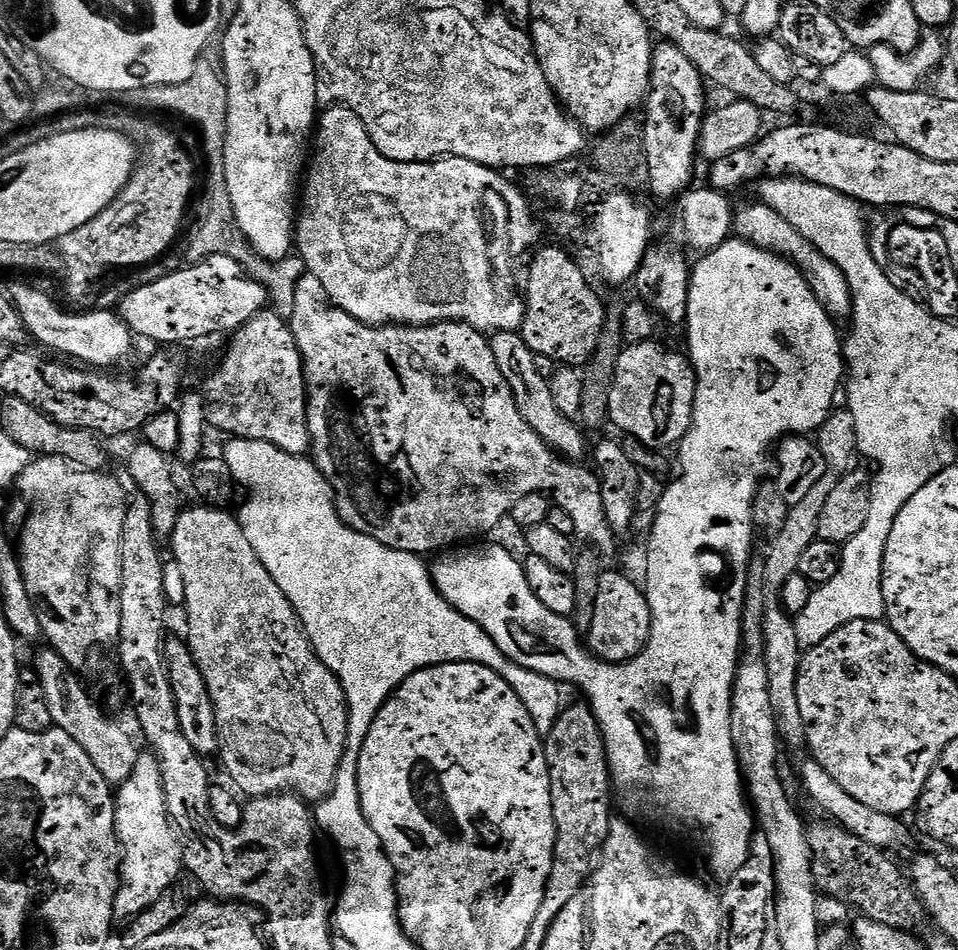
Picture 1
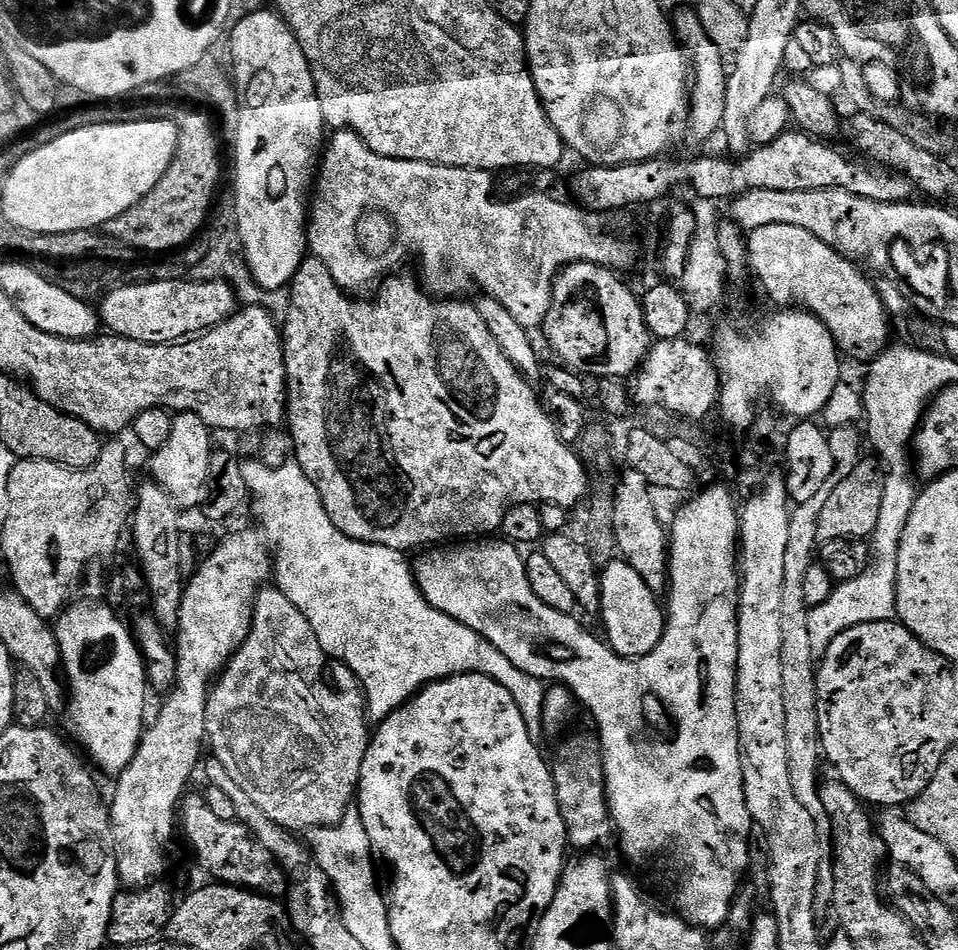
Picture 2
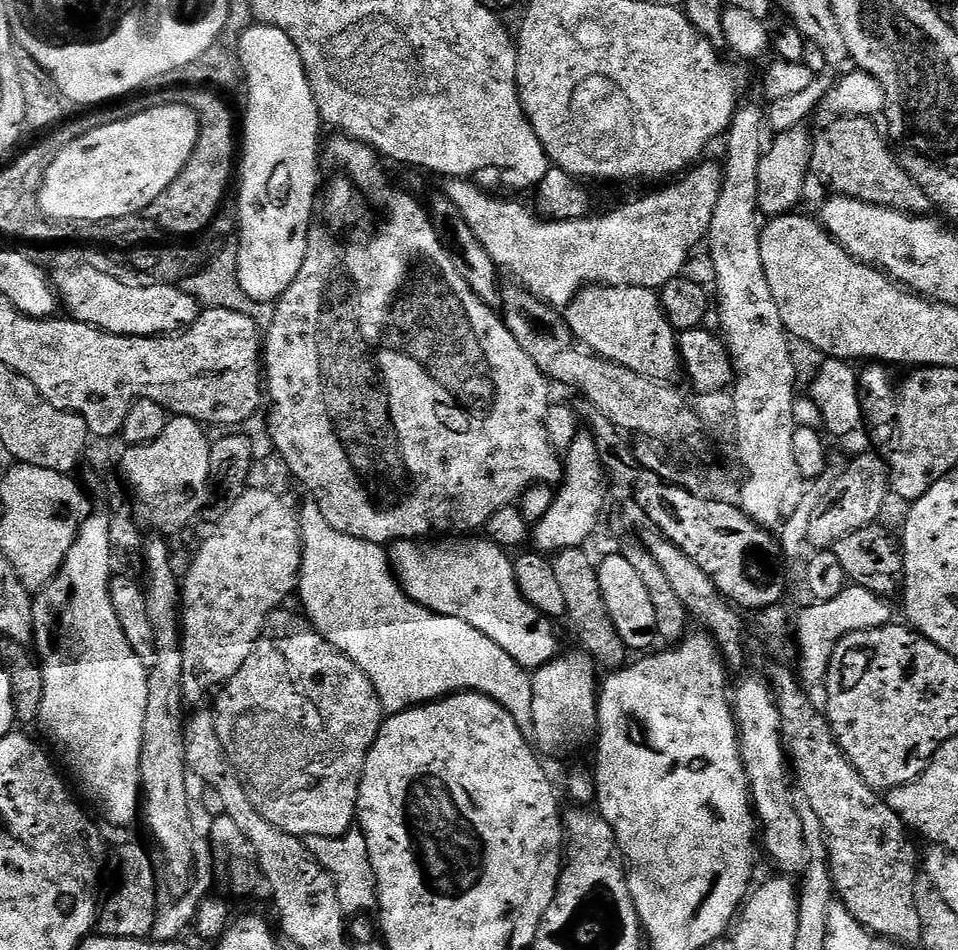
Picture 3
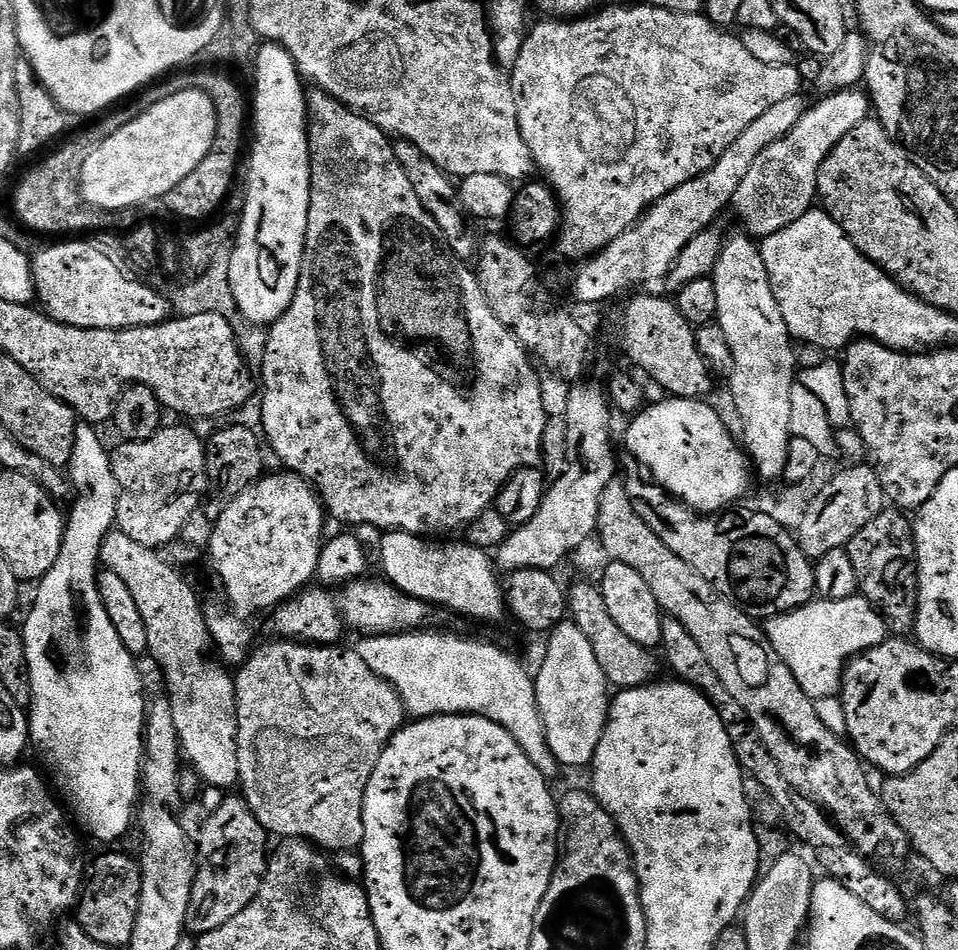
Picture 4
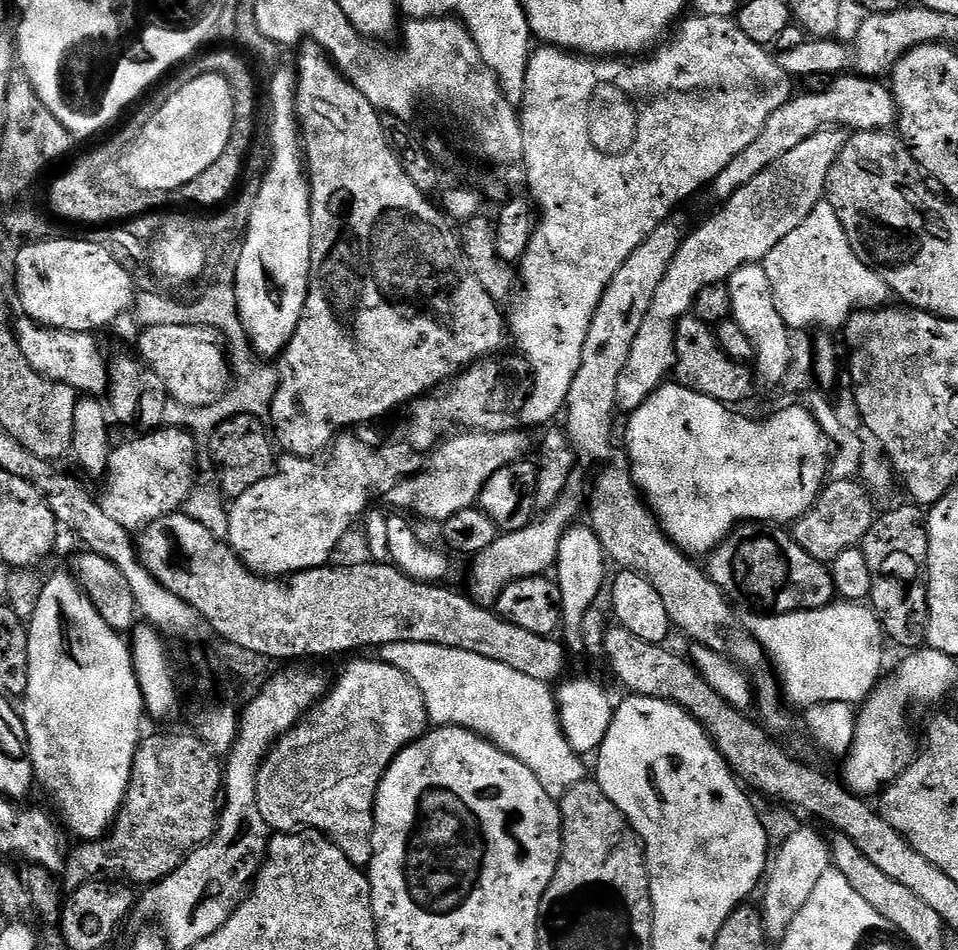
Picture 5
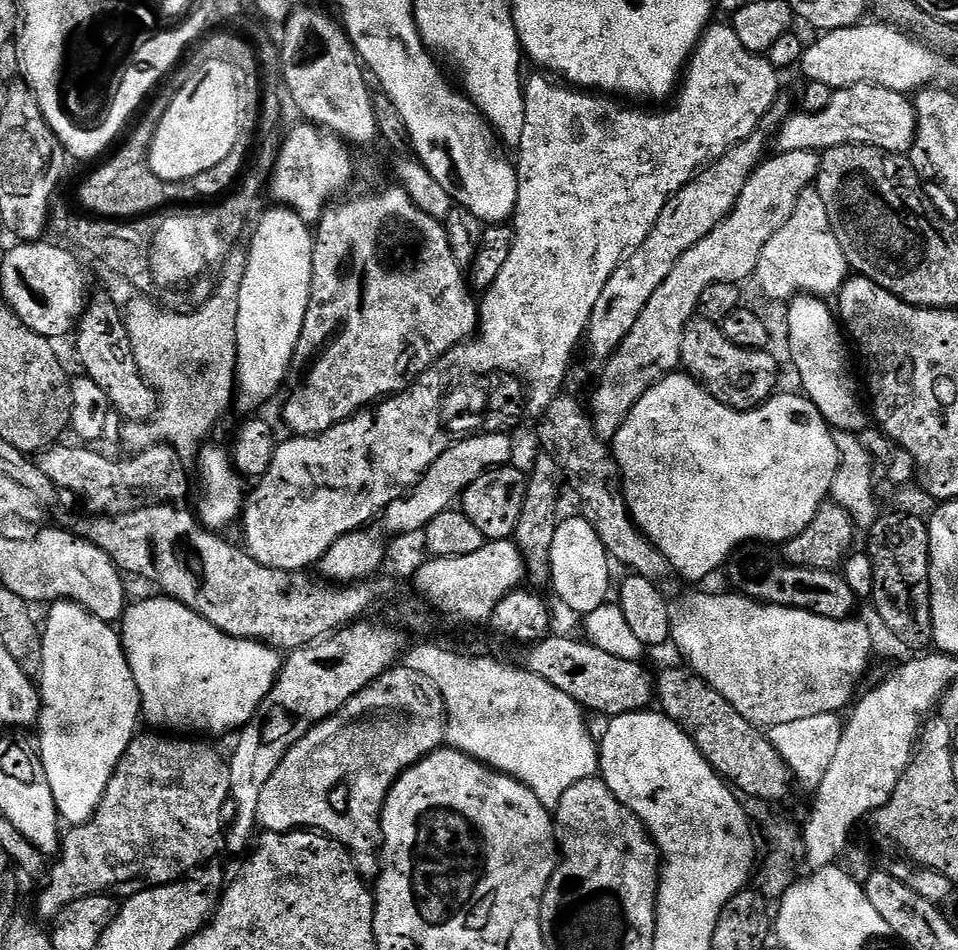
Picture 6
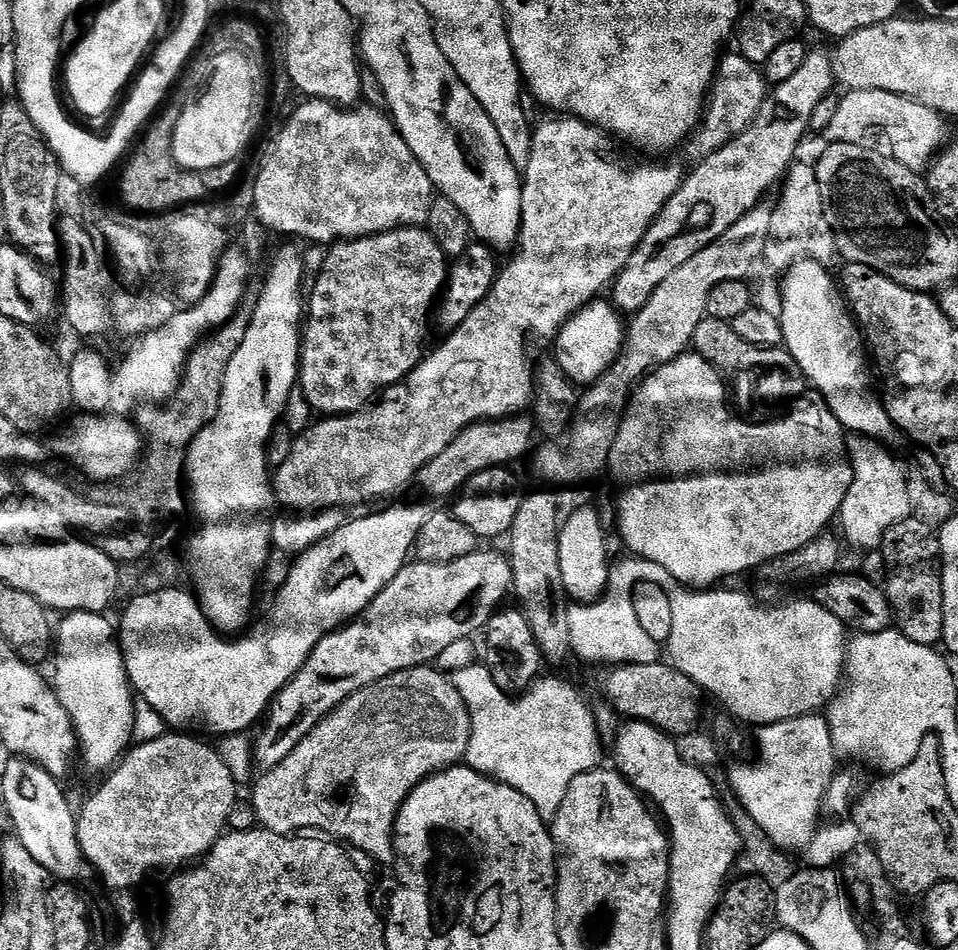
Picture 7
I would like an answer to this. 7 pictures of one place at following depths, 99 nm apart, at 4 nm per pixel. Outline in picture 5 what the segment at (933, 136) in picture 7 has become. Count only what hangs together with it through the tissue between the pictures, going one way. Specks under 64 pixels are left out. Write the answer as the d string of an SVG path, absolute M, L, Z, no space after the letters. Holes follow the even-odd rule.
M840 74L833 79L832 84L821 93L804 92L793 95L791 100L786 101L762 126L762 132L718 178L712 181L710 192L717 196L717 201L723 202L733 196L746 182L750 182L766 166L778 162L782 154L794 150L794 146L806 142L815 132L830 127L852 132L882 132L891 129L897 123L898 113L896 110L896 98L892 95L889 85L876 78L869 78L859 74ZM884 83L884 84L880 84Z

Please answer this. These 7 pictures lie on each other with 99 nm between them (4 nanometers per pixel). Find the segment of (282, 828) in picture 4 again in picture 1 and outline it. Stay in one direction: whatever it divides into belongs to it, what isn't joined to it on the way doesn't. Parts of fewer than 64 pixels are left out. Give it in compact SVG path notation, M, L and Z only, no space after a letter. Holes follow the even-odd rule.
M185 507L181 511L178 522L172 531L170 547L172 547L171 559L178 566L178 570L182 570L182 582L186 586L182 608L183 611L188 611L188 636L186 635L188 651L191 652L194 662L206 682L206 690L209 691L214 706L218 742L220 743L218 760L224 763L229 778L245 792L245 797L295 794L305 802L319 802L330 794L330 790L334 786L334 778L338 774L338 766L344 757L344 748L348 744L346 694L336 675L320 661L318 654L312 648L312 644L308 641L308 635L304 632L304 627L300 625L300 619L294 606L290 606L286 594L282 594L282 590L278 590L278 582L274 582L274 578L270 578L270 574L266 570L266 566L262 566L258 554L254 554L254 546L250 546L249 540L246 539L239 519L233 513L231 516L224 508L199 507Z

